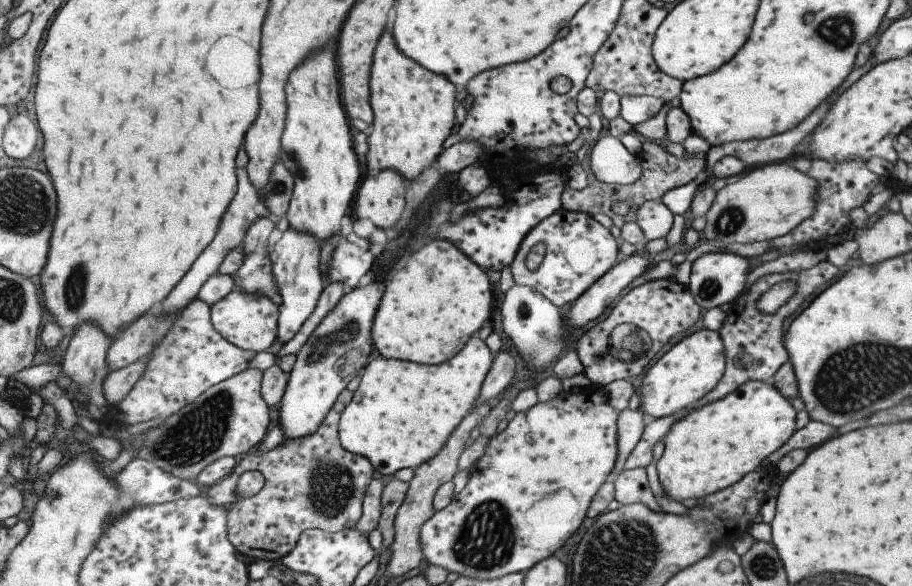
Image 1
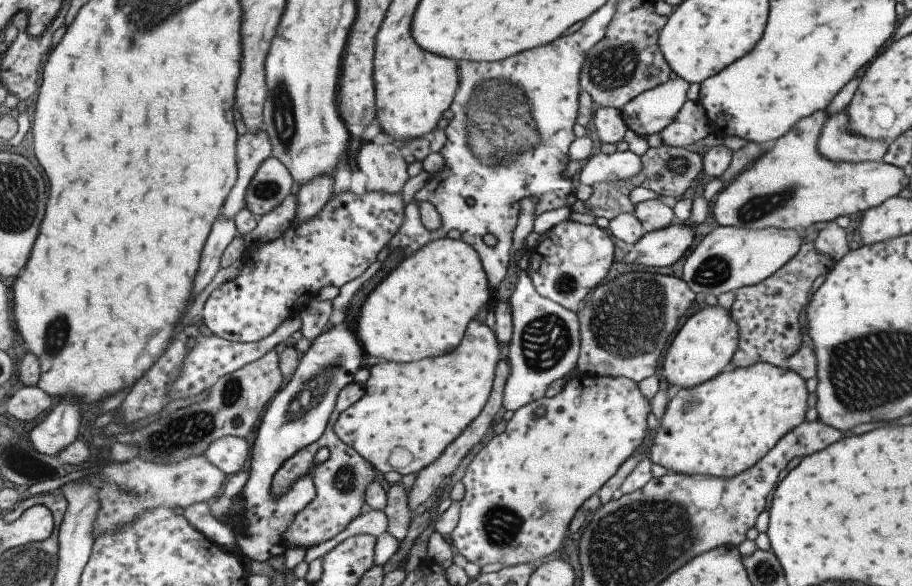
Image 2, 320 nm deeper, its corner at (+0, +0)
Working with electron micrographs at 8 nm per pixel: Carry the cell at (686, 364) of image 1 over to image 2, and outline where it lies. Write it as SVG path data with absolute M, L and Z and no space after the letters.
M705 305L683 321L675 332L663 360L661 374L679 388L691 388L717 376L730 363L738 346L738 326L719 305Z

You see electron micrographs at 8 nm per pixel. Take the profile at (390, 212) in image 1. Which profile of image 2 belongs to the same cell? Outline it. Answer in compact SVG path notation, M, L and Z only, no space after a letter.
M396 142L384 145L365 143L357 156L358 168L367 176L369 191L395 194L409 182L407 162L403 158L401 145Z

